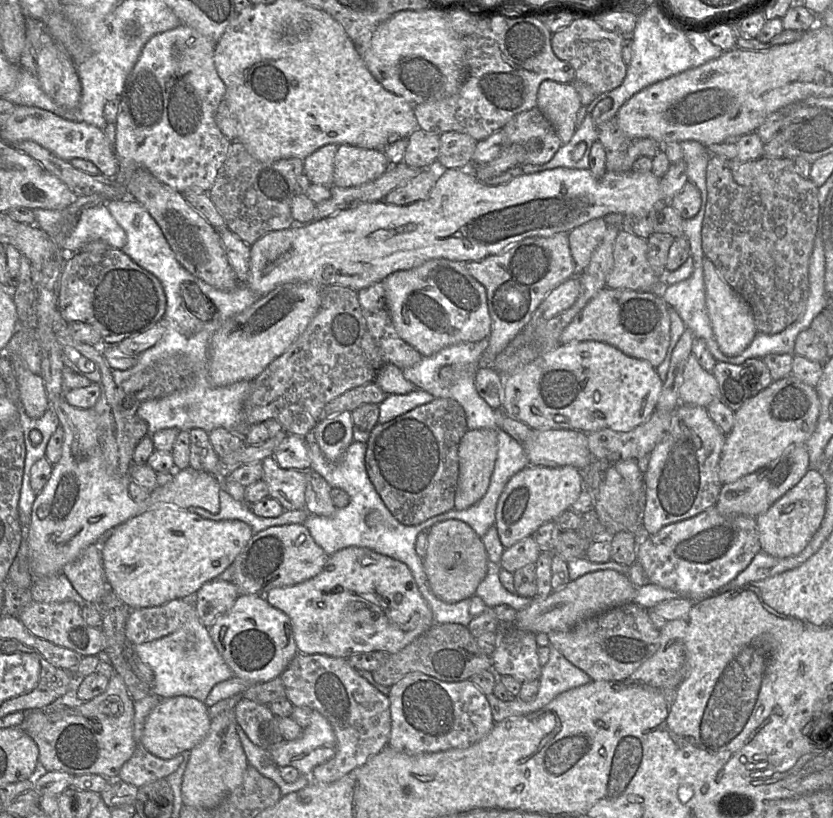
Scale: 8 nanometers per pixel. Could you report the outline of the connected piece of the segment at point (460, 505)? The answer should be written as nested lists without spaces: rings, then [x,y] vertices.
[[[493,429],[467,430],[458,447],[459,476],[454,510],[465,510],[486,494],[498,450]]]

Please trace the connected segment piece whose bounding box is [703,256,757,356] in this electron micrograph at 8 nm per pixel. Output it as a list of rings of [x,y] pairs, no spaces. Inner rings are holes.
[[[706,256],[703,260],[703,273],[706,309],[717,345],[725,355],[737,356],[751,344],[757,334],[751,307],[721,278],[712,261]]]

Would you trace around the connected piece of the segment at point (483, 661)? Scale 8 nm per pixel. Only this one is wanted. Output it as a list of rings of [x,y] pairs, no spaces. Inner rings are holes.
[[[434,623],[428,630],[415,638],[403,649],[391,654],[388,661],[373,671],[372,675],[377,683],[390,688],[411,672],[420,672],[444,682],[459,682],[467,680],[485,670],[492,670],[492,658],[478,647],[476,639],[468,630],[468,626],[451,623]]]

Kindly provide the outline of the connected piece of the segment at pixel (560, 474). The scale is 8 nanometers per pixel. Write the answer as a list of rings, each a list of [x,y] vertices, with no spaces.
[[[527,466],[512,476],[501,493],[495,514],[499,539],[505,549],[532,536],[543,524],[569,510],[584,489],[581,470],[573,466]]]

